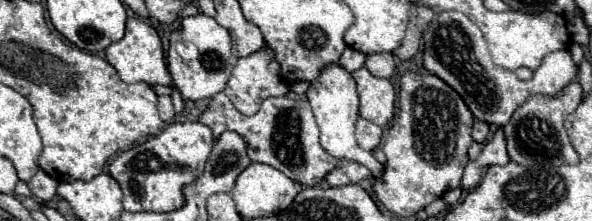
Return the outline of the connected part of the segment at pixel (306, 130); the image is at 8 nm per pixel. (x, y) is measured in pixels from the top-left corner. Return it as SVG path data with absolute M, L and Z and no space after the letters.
M218 92L202 112L200 122L212 128L214 138L218 138L224 130L238 132L248 142L248 156L252 162L274 166L302 186L316 186L332 168L338 166L338 160L332 160L332 156L320 148L318 126L306 100L290 100L286 96L266 98L254 116L242 116L236 112L228 96Z

